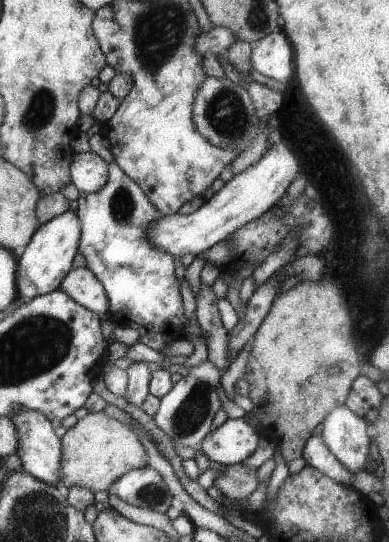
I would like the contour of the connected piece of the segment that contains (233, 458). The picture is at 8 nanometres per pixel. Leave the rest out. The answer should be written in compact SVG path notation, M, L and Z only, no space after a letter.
M228 418L208 432L198 448L212 463L240 464L258 447L259 437L243 418Z

